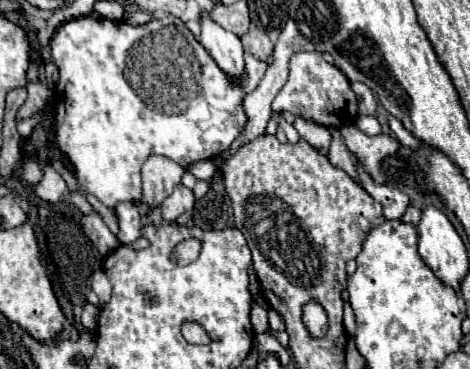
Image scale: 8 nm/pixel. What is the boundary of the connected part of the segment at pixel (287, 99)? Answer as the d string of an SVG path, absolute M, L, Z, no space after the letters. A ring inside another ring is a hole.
M296 52L290 58L290 76L272 102L272 108L284 108L294 116L316 122L326 128L348 126L358 118L358 100L346 74L324 60L320 52Z

